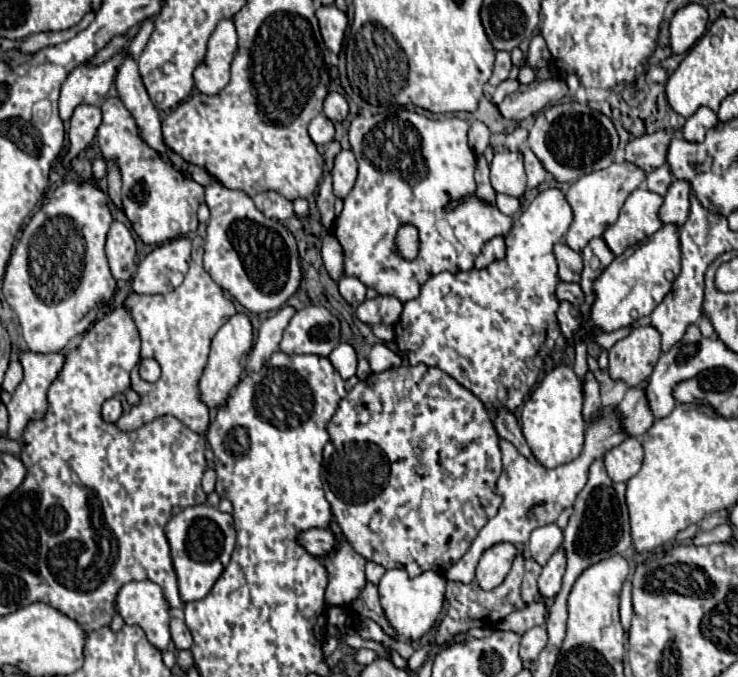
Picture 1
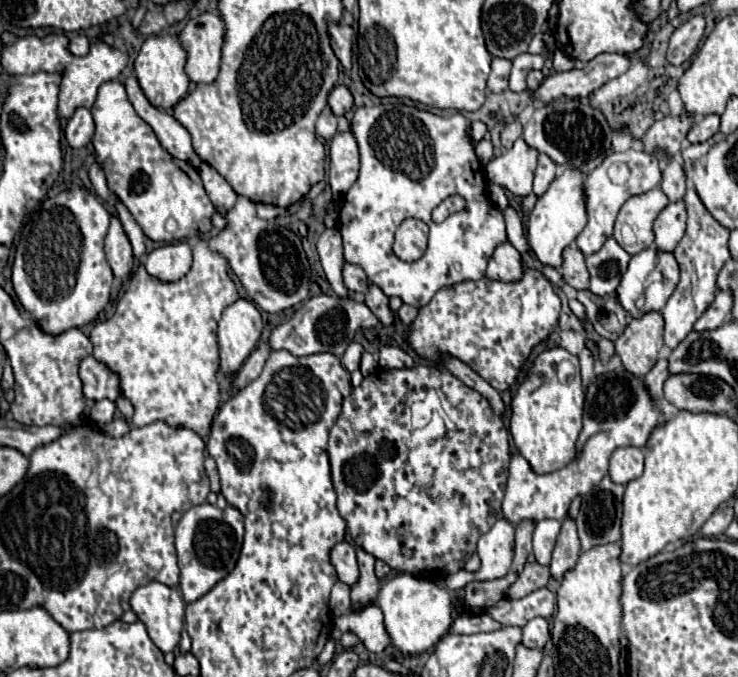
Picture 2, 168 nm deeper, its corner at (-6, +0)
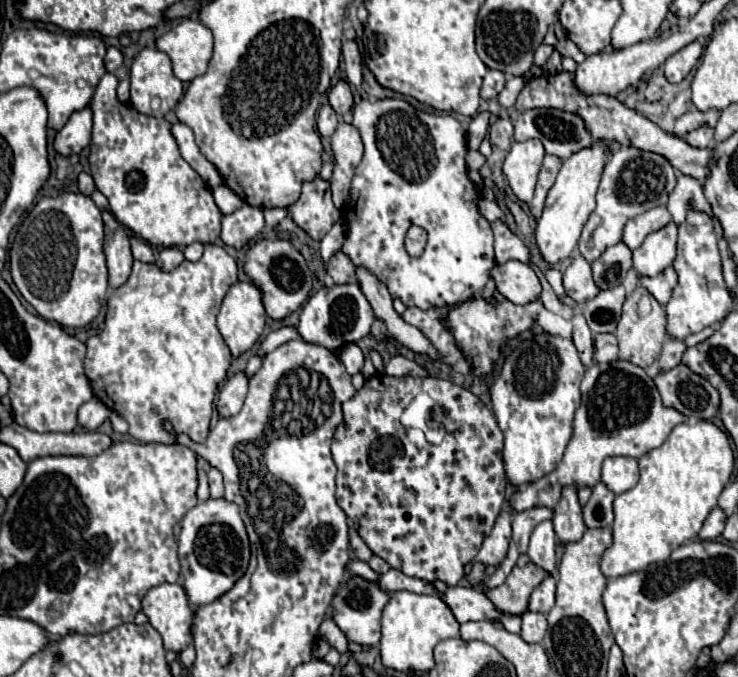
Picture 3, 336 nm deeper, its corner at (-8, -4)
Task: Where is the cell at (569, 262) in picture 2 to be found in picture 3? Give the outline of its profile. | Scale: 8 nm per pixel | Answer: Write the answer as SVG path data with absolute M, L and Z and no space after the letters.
M581 255L575 257L573 263L565 269L565 273L563 273L563 287L565 287L567 295L575 303L585 303L585 301L593 299L601 291L595 285L595 281L593 281L591 265Z

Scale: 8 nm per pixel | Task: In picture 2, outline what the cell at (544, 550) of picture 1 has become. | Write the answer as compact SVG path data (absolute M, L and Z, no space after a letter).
M547 519L547 521L539 521L535 525L533 531L533 553L537 563L541 565L549 565L551 563L551 553L555 547L555 541L559 537L561 531L561 523L555 519Z

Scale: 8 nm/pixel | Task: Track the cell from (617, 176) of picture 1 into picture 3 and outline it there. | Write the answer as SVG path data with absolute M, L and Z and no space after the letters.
M623 147L615 151L609 157L609 163L603 171L603 177L601 177L601 183L595 195L597 207L587 219L581 231L581 237L579 237L581 255L589 263L599 259L607 247L617 245L621 241L623 227L629 219L649 211L651 207L667 205L667 197L675 189L675 183L677 183L675 169L665 157L651 153L651 151L635 149L635 147Z

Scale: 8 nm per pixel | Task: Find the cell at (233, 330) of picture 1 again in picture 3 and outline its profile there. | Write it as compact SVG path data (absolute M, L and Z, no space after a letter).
M237 281L235 285L229 287L229 291L221 303L221 309L217 315L217 327L219 327L219 333L223 335L225 343L229 345L233 357L239 357L247 349L251 349L255 345L255 341L259 339L259 335L263 333L267 315L265 315L265 307L263 307L261 299L263 299L263 293L259 291L259 287L255 283Z

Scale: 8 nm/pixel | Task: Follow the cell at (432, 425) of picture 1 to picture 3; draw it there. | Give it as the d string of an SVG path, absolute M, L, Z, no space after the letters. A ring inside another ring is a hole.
M377 373L343 405L343 413L345 419L335 431L331 455L337 465L337 501L351 525L357 525L357 531L369 549L393 569L399 569L409 577L425 581L439 579L449 587L455 587L465 575L465 565L475 559L481 541L489 535L497 513L501 513L505 505L507 481L501 461L503 441L493 411L473 393L451 381L437 377L389 377ZM423 391L429 393L429 397L451 397L451 407L447 407L449 425L445 427L441 443L431 443L421 431L407 429L401 423L407 405Z

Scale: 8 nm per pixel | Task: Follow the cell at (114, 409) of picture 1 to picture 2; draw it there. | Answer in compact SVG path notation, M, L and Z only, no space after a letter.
M109 399L97 401L97 403L91 407L91 411L89 411L89 423L91 423L91 419L93 419L93 423L97 423L99 427L103 427L103 425L107 425L109 421L113 421L115 411L117 411L117 407L115 407L113 401L109 401Z

